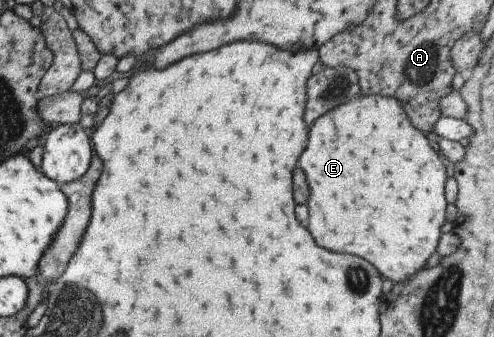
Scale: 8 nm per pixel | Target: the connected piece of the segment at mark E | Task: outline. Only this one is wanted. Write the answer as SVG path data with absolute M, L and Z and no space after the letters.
M378 94L358 95L350 98L350 101L342 102L332 107L330 111L326 111L324 115L320 115L314 125L308 131L308 145L304 149L304 153L298 159L298 167L304 171L304 177L308 181L310 187L310 195L308 195L308 223L306 229L312 235L314 243L328 249L328 251L336 251L336 253L354 253L362 259L366 259L370 265L374 265L374 269L390 279L390 281L402 281L402 279L409 278L415 271L418 271L426 259L434 253L436 241L440 237L440 227L444 223L444 183L446 183L446 169L440 162L438 155L432 151L432 147L424 134L416 127L410 125L409 117L403 110L400 102L394 98L381 96Z

